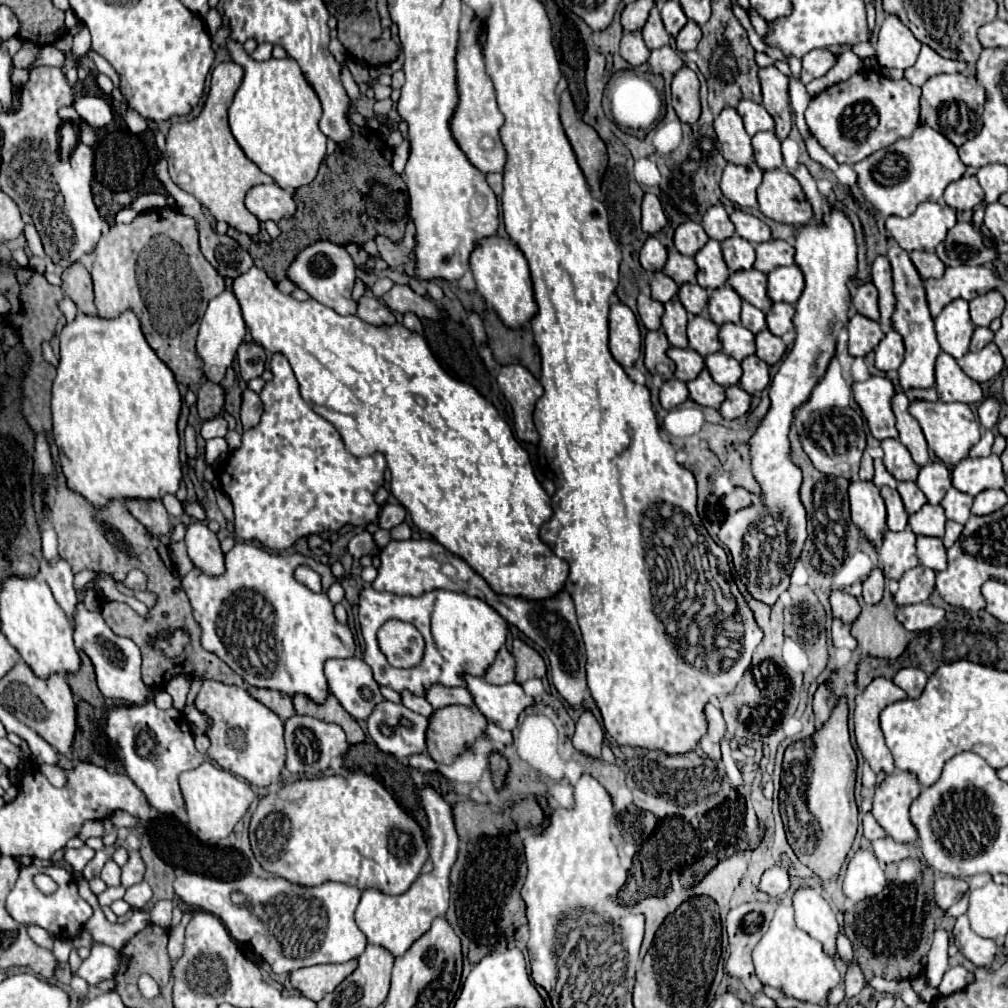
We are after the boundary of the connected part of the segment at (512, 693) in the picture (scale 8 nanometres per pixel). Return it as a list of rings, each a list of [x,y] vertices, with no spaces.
[[[463,676],[467,690],[473,696],[475,706],[483,712],[487,722],[497,724],[503,730],[513,730],[517,726],[517,716],[523,708],[533,704],[533,698],[523,692],[517,682],[493,686],[477,676]]]

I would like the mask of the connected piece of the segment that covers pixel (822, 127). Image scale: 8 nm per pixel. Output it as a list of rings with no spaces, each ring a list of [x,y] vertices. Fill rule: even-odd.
[[[859,70],[849,80],[817,94],[805,110],[805,120],[817,142],[839,164],[857,164],[899,138],[913,134],[919,126],[919,98],[921,88],[909,84],[905,78],[895,82],[873,70]],[[857,102],[859,106],[853,106]]]

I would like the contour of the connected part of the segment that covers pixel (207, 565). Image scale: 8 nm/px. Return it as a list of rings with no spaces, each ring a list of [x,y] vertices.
[[[191,520],[187,524],[185,544],[187,544],[187,552],[195,568],[203,570],[209,576],[223,574],[225,566],[223,566],[223,552],[219,548],[219,540],[215,532],[207,528],[205,522]]]

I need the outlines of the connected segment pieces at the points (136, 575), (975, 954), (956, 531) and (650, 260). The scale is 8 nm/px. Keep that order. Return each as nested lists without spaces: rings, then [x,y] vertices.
[[[133,570],[125,576],[125,580],[121,584],[129,590],[145,590],[147,588],[147,576],[141,570]]]
[[[967,916],[957,918],[955,928],[953,928],[953,940],[955,940],[955,946],[959,948],[959,952],[979,968],[989,966],[995,958],[997,944],[993,940],[977,936],[969,926]]]
[[[947,522],[947,532],[945,532],[945,536],[943,536],[943,544],[945,544],[945,548],[951,548],[953,546],[953,542],[961,536],[961,530],[963,530],[963,524],[957,524],[957,522]]]
[[[649,236],[641,248],[641,254],[639,254],[639,260],[641,260],[641,266],[647,270],[647,272],[657,272],[657,270],[663,270],[665,262],[667,262],[667,250],[665,246]]]

